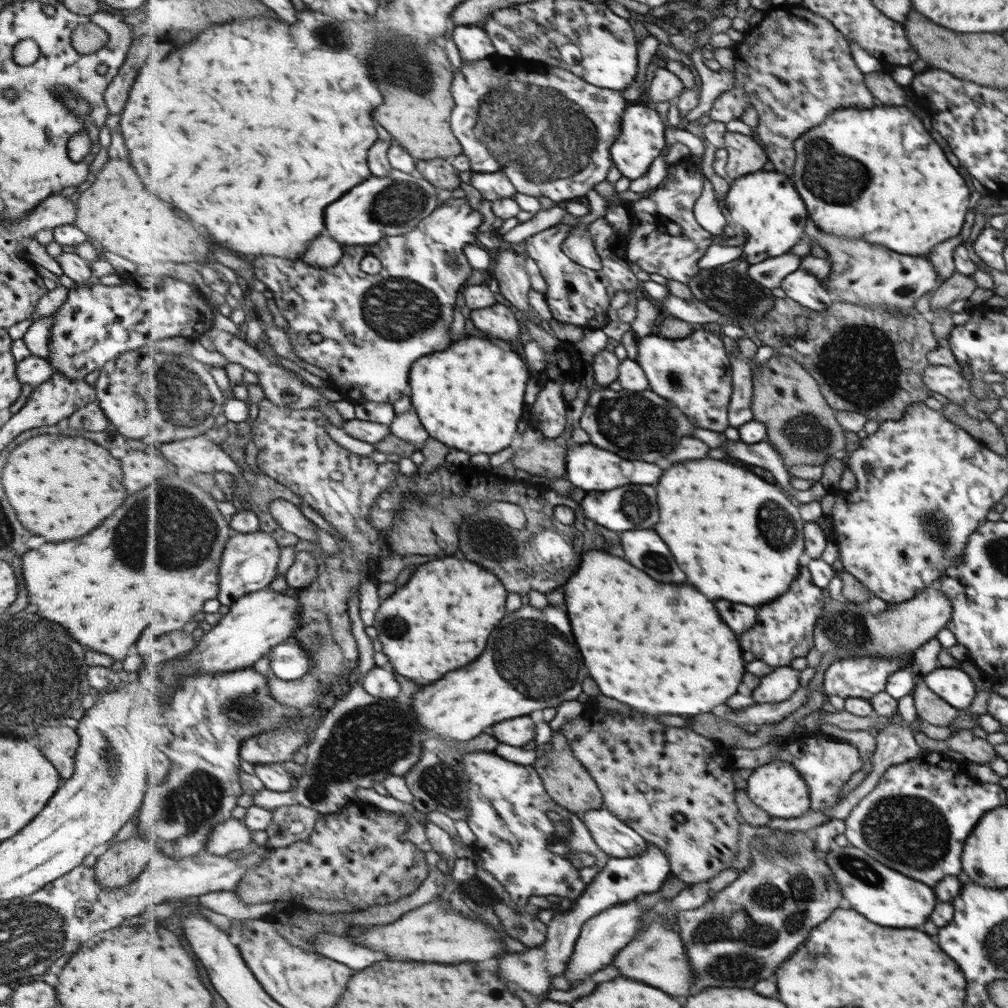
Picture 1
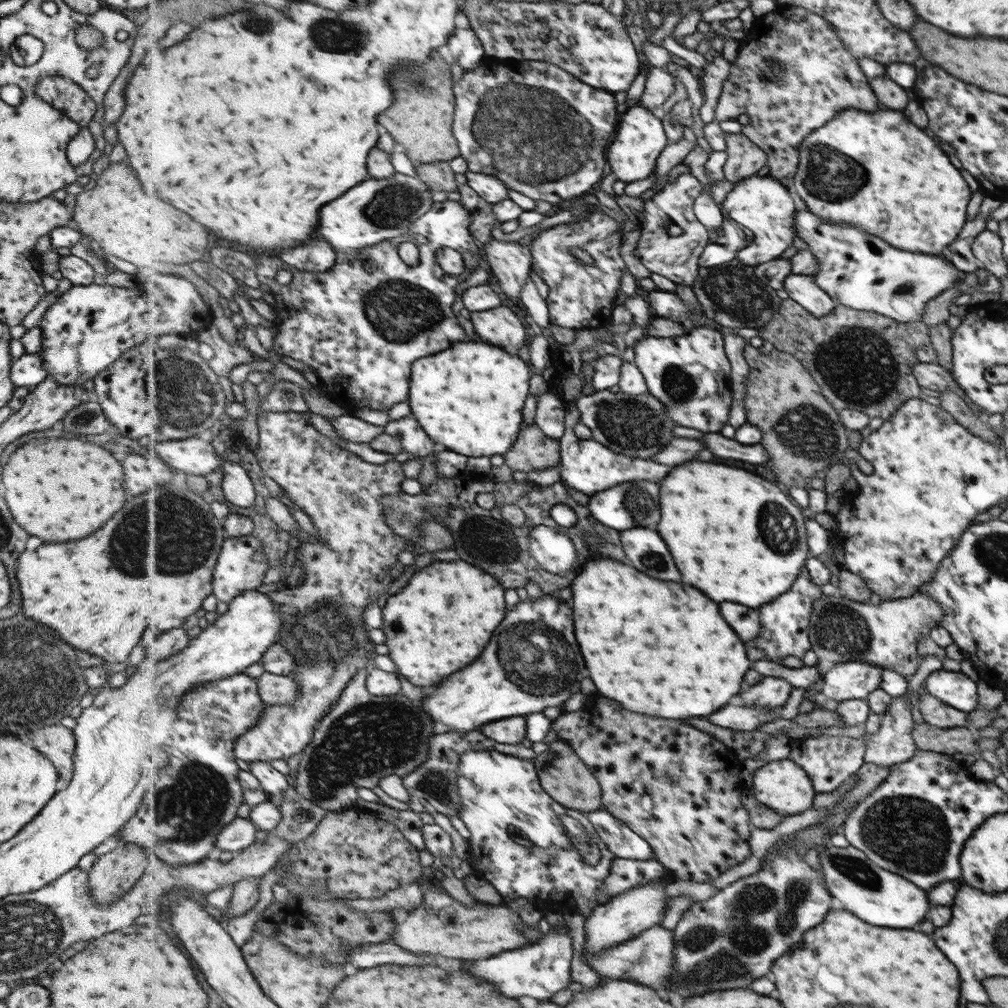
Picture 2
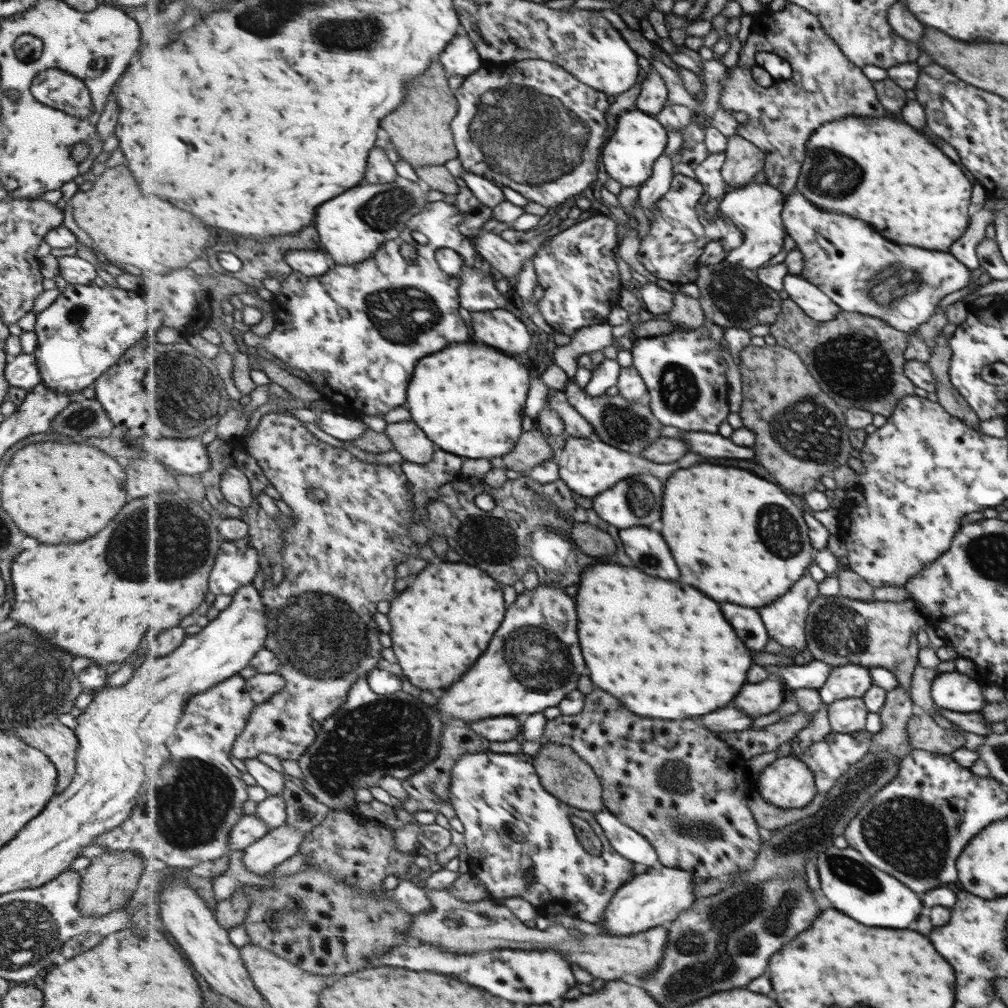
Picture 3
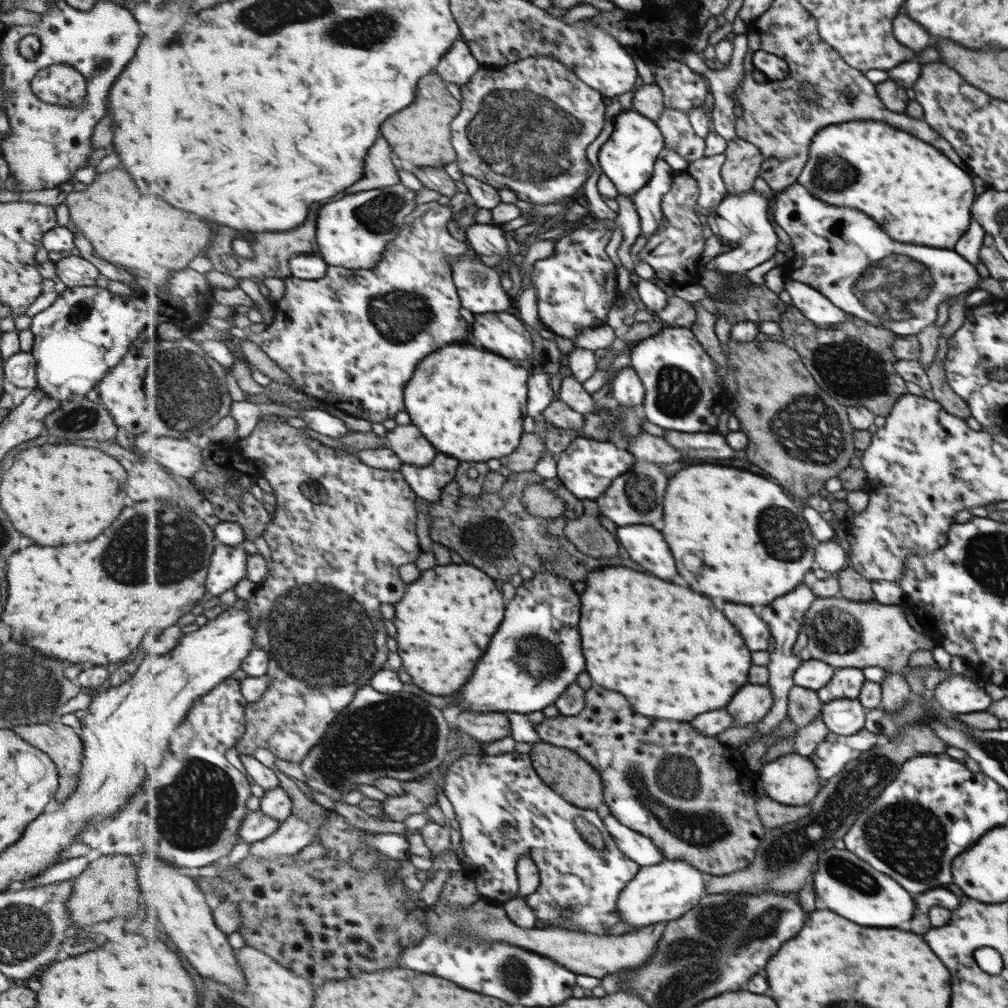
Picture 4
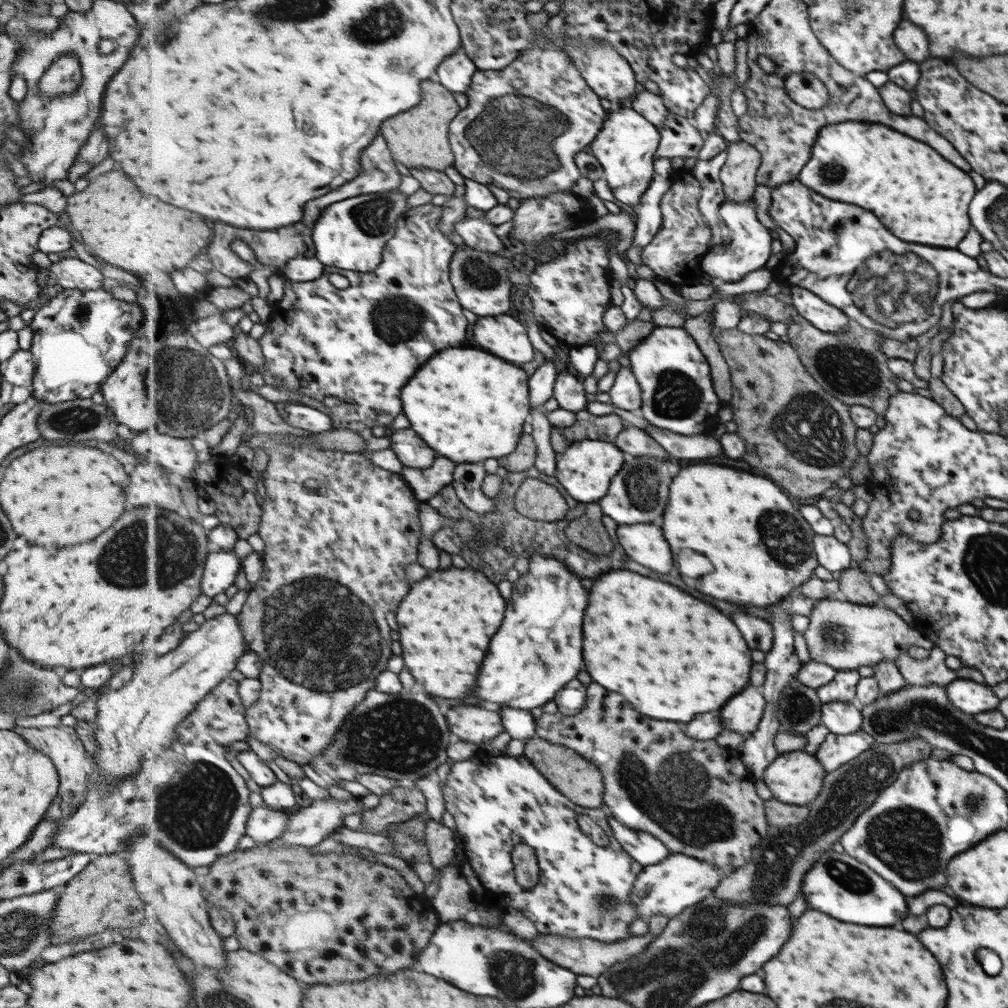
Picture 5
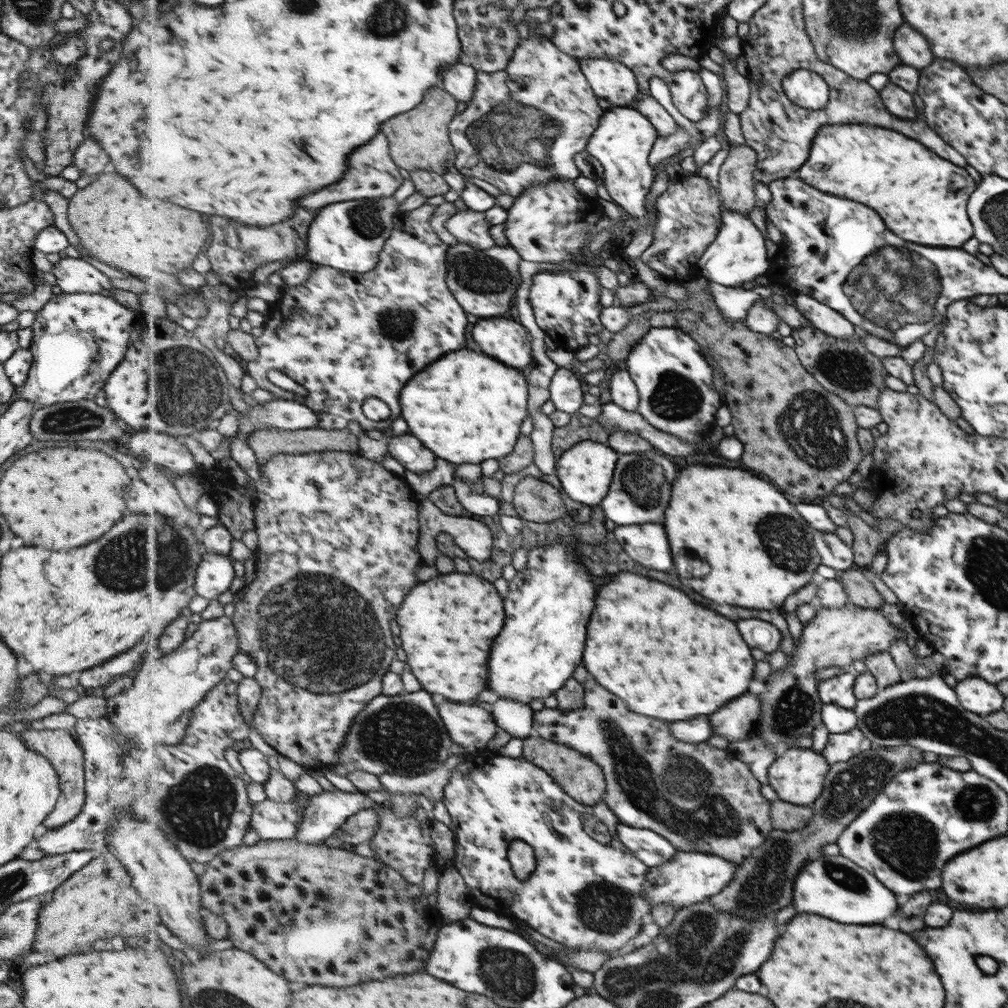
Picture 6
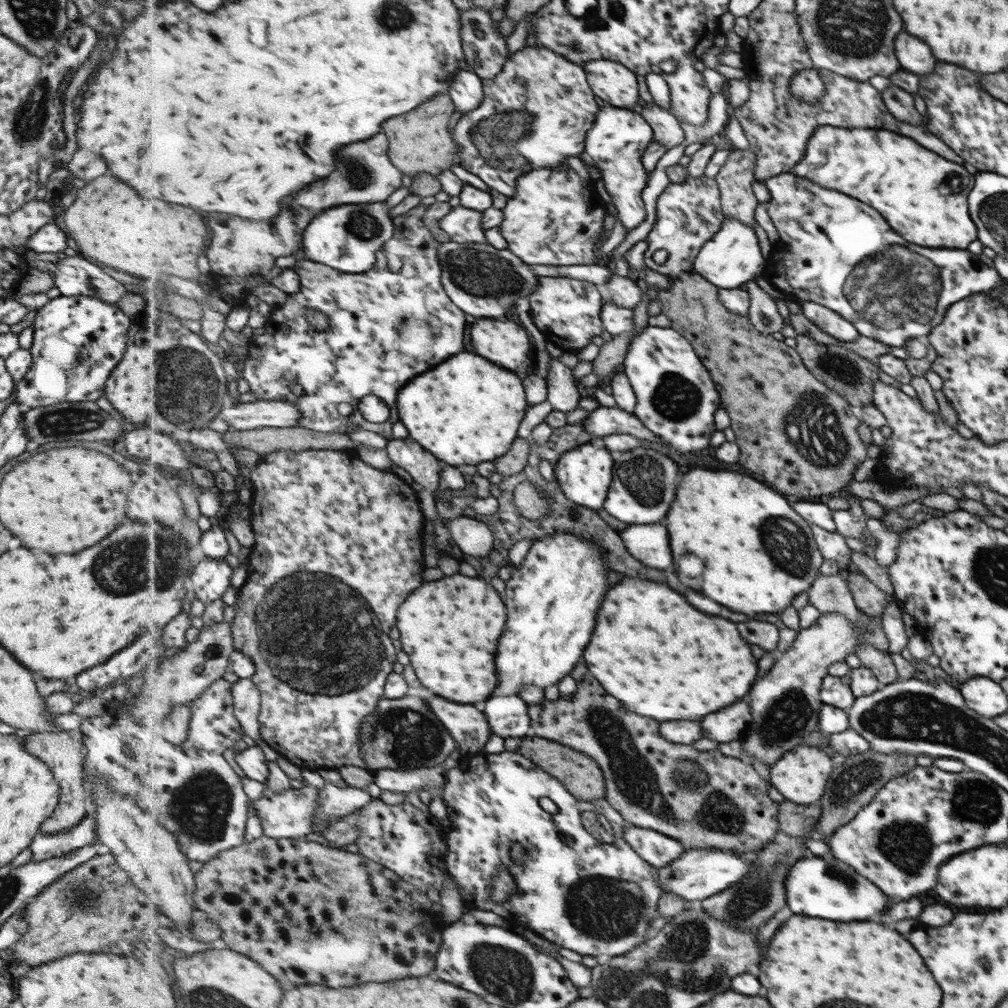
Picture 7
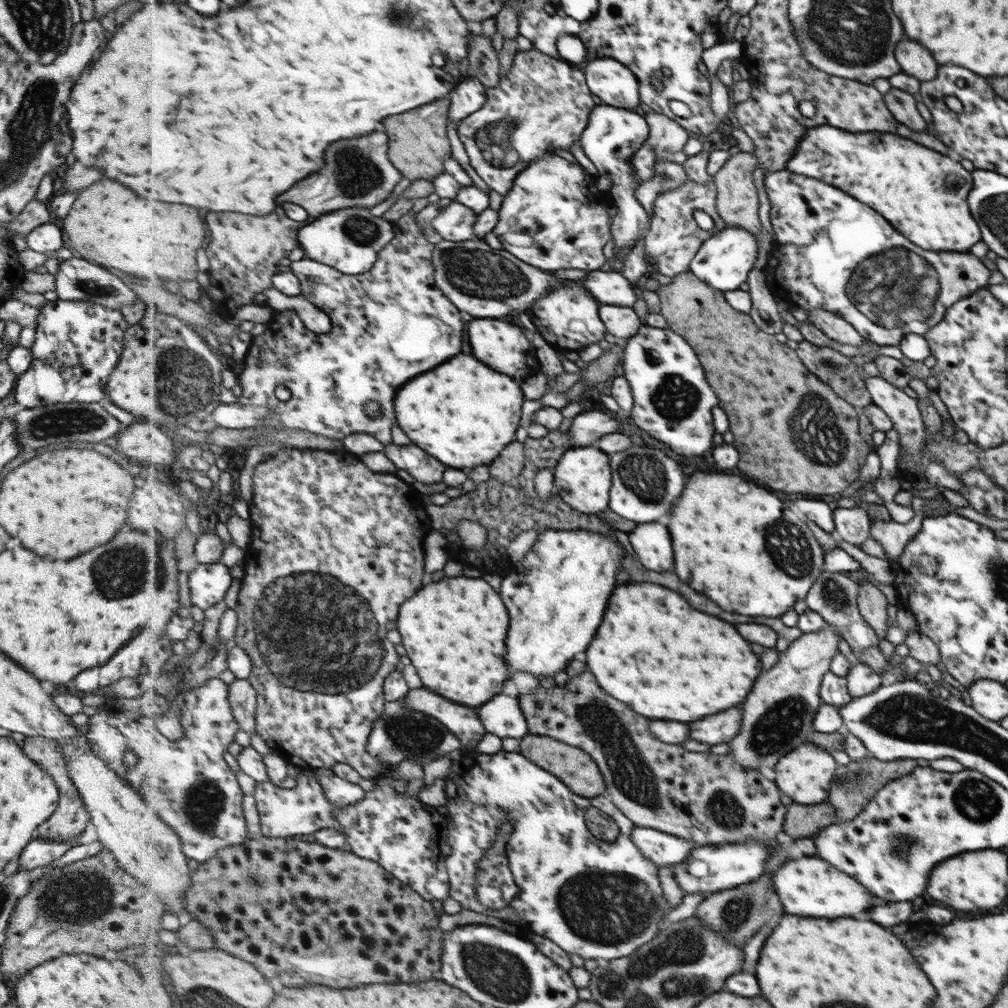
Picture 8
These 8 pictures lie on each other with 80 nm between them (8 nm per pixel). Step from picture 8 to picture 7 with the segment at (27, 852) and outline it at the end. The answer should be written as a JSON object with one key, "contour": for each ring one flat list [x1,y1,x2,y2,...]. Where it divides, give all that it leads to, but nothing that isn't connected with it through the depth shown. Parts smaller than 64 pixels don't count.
{"contour":[[88,804,87,812,70,830,61,831,54,835,37,832,33,835,28,849,31,851,31,861,42,861,58,857,82,846,93,845,96,838,96,822,93,804]]}

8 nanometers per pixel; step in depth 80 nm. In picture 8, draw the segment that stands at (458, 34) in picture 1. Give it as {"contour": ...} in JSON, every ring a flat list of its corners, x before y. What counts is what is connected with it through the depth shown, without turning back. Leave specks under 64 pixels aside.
{"contour":[[467,76,463,84,459,84,455,92,451,92,451,122,461,122,481,110,488,99,487,90,481,80,477,80,475,76]]}

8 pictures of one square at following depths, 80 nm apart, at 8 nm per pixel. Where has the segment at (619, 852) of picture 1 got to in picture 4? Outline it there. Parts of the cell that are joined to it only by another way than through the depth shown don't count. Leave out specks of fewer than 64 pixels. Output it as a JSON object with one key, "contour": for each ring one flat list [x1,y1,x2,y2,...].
{"contour":[[611,813,603,817,603,820,618,848,631,860,638,862,642,867,661,864,665,860,664,852,650,836,629,828]]}

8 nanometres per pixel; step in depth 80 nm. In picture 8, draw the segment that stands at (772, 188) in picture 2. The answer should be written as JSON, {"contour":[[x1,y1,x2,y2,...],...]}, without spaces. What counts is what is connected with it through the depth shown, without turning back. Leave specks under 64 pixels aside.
{"contour":[[728,226,706,240,693,259,691,271,713,288,718,288,725,293,728,290,746,288,750,272,758,264,759,251,759,237,747,229]]}

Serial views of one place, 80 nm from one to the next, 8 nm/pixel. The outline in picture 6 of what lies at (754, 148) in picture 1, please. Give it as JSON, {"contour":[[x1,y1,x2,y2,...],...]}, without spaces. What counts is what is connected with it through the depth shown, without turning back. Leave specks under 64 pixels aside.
{"contour":[[728,145,730,153,726,163,720,172,719,192,725,208,748,215,755,204,757,204,757,194,755,194,755,171,758,170,758,152,749,145]]}

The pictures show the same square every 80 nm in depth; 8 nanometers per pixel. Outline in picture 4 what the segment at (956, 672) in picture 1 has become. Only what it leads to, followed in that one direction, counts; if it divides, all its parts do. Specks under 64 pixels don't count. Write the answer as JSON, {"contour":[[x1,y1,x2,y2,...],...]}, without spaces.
{"contour":[[954,673,938,682,930,692,938,706,954,714,985,711,992,703,983,688]]}

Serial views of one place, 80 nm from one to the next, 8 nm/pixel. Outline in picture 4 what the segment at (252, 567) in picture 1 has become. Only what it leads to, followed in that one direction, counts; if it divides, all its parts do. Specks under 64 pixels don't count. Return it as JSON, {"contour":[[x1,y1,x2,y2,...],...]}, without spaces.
{"contour":[[218,544,211,556,211,565,207,575,209,594,219,597,227,590,234,590,249,572,249,554,243,546,225,546]]}

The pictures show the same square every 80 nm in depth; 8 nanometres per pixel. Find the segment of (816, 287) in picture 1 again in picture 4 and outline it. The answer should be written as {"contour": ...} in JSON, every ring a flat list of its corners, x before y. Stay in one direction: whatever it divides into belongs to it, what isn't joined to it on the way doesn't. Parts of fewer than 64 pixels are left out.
{"contour":[[786,278,786,291,790,294,794,305,815,326,827,330,831,325,842,323,846,319,846,312,831,304,831,301,823,296,805,281]]}

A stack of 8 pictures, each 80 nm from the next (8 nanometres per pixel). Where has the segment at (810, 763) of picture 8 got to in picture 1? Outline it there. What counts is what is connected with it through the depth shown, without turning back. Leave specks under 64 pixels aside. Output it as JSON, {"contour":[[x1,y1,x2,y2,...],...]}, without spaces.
{"contour":[[773,760,753,770,745,790,757,806,775,818,799,818,811,806,810,788,802,773,793,764,782,760]]}

